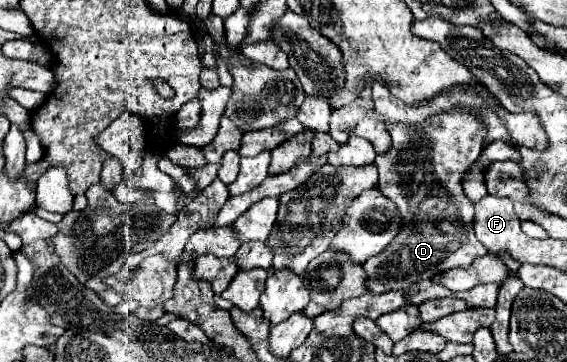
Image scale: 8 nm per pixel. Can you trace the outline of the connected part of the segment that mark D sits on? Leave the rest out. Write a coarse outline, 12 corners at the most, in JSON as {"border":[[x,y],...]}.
{"border":[[469,107],[389,125],[377,187],[403,227],[371,293],[487,255],[461,187],[487,123]]}

